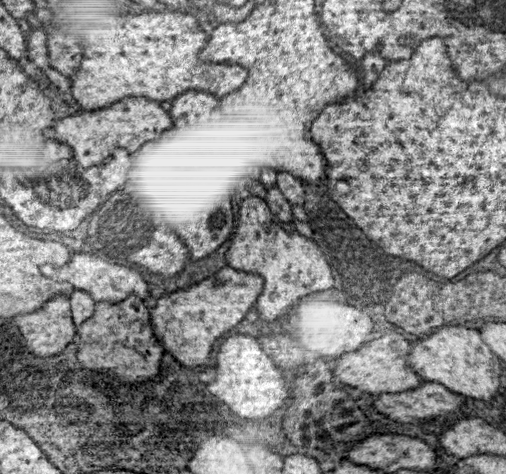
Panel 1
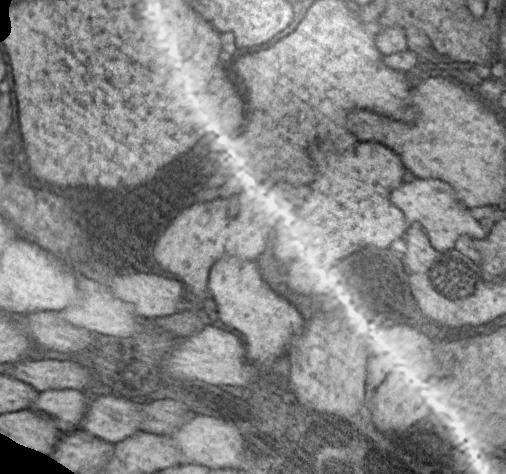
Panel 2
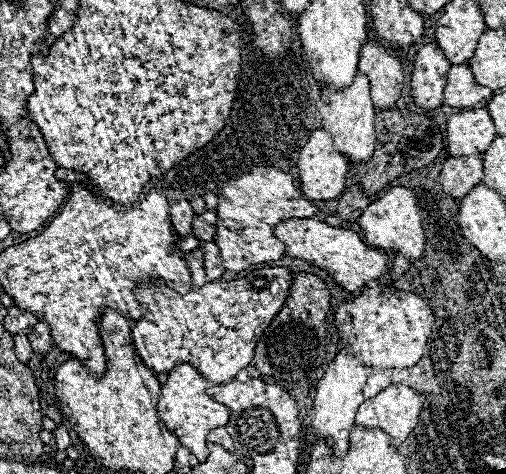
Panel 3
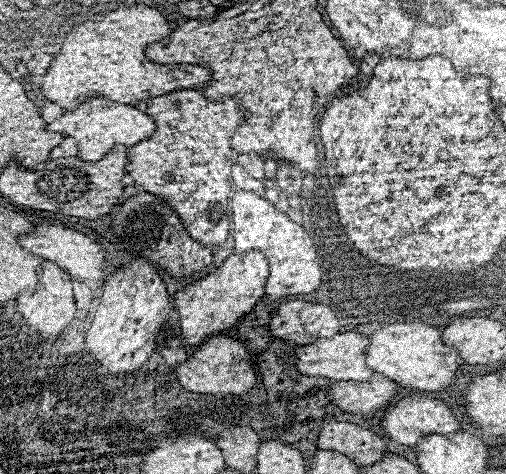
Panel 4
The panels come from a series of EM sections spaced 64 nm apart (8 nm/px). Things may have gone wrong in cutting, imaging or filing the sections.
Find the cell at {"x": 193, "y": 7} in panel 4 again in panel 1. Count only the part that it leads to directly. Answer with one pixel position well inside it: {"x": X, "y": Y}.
{"x": 224, "y": 13}

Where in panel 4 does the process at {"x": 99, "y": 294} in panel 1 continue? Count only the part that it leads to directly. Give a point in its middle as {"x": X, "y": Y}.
{"x": 82, "y": 258}

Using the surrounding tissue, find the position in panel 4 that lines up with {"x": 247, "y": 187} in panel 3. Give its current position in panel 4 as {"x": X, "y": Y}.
{"x": 306, "y": 257}

